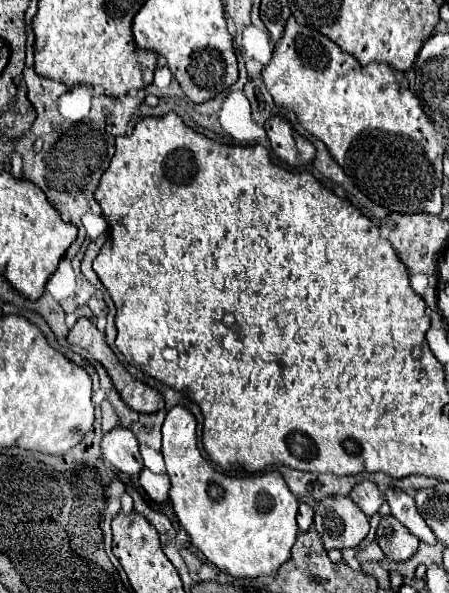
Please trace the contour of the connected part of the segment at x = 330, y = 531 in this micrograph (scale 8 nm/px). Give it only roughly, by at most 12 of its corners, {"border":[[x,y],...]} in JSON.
{"border":[[348,496],[320,500],[326,550],[356,548],[370,528]]}

